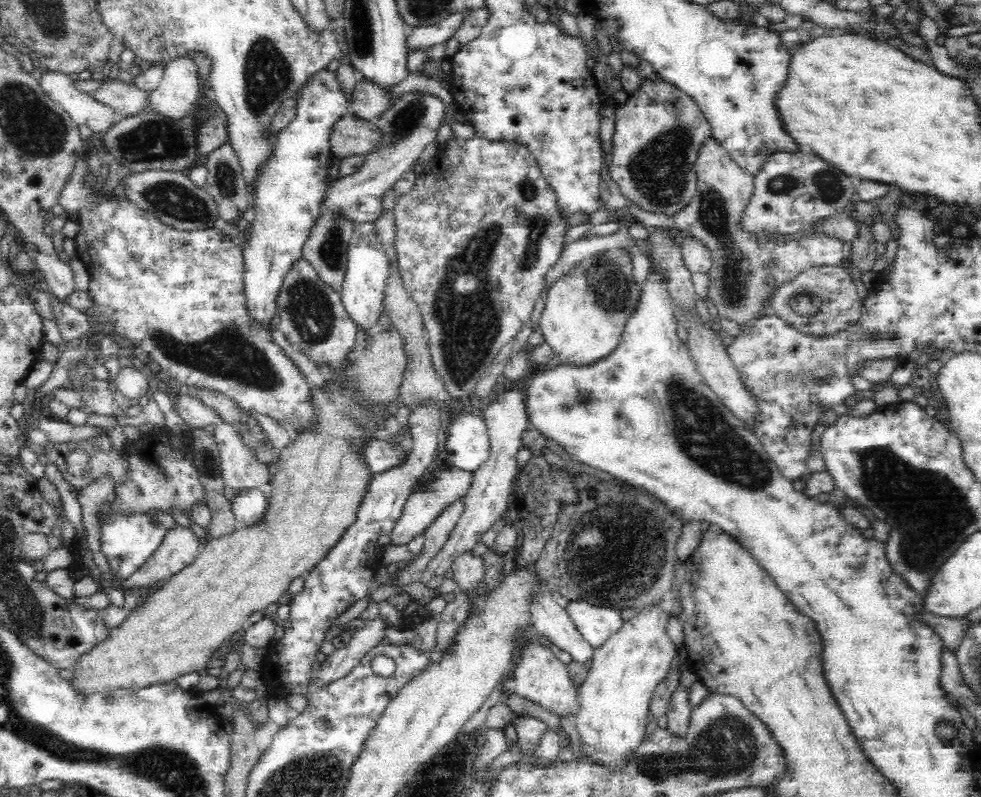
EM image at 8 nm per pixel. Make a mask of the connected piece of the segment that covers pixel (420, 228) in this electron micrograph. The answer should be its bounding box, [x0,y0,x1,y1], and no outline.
[393,136,570,399]

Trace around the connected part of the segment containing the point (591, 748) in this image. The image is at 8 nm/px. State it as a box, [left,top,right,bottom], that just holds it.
[575,599,678,762]

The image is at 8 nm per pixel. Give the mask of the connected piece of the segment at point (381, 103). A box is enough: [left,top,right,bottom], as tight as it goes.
[349,80,389,121]

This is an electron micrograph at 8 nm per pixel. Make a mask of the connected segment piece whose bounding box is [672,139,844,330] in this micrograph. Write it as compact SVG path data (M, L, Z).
M716 139L709 140L701 149L695 162L697 174L696 196L678 212L674 213L672 220L676 230L682 235L691 235L700 240L708 250L711 259L711 268L708 270L708 294L706 301L713 304L719 317L732 320L744 330L753 327L761 318L774 315L774 293L778 286L792 281L798 274L814 266L840 265L843 260L843 243L838 238L827 235L806 236L802 238L784 238L782 232L770 231L762 235L746 230L743 218L747 206L754 196L755 175L740 168L735 160L720 146Z

